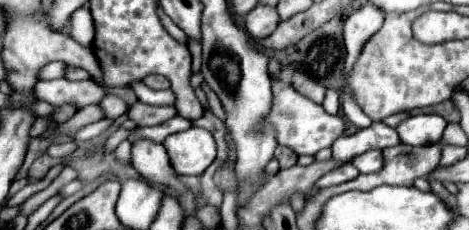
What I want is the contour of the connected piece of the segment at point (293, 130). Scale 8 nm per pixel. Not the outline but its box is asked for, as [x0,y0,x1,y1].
[266,74,346,156]

